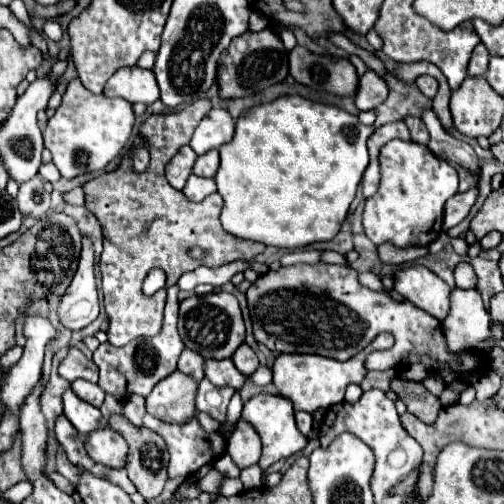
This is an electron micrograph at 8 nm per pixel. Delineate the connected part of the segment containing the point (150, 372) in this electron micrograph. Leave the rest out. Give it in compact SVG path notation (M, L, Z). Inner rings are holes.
M170 286L168 288L168 300L166 300L166 318L164 318L164 326L162 332L150 340L134 340L126 346L112 346L110 342L104 342L98 346L98 350L94 352L94 362L100 368L100 380L98 384L102 386L104 392L116 396L118 400L124 400L130 394L142 394L148 396L152 392L152 388L166 378L168 374L172 374L176 370L176 362L180 352L184 350L184 344L178 336L178 286Z

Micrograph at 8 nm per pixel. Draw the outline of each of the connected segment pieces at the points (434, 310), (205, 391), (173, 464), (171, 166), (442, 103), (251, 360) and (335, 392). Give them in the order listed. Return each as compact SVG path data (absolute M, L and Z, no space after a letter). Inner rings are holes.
M426 266L400 268L394 274L394 290L438 320L446 318L446 312L450 308L450 286Z
M200 380L198 382L198 392L196 392L196 410L208 412L212 418L218 422L226 420L226 410L228 402L236 390L234 388L218 388L210 384L210 380Z
M144 414L144 426L154 430L156 434L160 434L166 440L168 450L170 450L170 464L168 464L170 478L192 478L204 464L214 462L220 454L226 452L226 436L222 432L206 434L196 416L184 424L168 424L150 414Z
M182 146L176 156L168 162L166 166L166 178L168 182L176 188L176 190L182 190L188 176L192 174L192 166L196 162L196 152L190 148L190 146Z
M438 74L436 80L438 80L440 88L438 88L438 94L432 98L432 110L436 112L438 120L442 122L442 128L448 132L448 130L452 128L452 116L450 116L450 108L448 108L448 102L450 102L450 94L452 94L452 90L450 90L450 86L448 86L444 74Z
M242 344L238 348L238 352L234 352L232 356L232 362L236 364L236 368L244 374L244 376L250 376L250 372L254 372L260 364L258 364L258 356L254 354L254 350L248 346L248 344Z
M380 334L374 338L358 356L346 360L346 362L336 362L332 358L316 356L316 354L280 354L274 362L274 386L278 392L288 398L294 404L294 410L304 410L304 412L314 412L318 408L330 408L334 404L340 404L344 400L344 390L348 384L360 384L368 370L364 366L366 356L378 348L392 348L394 338L390 334Z

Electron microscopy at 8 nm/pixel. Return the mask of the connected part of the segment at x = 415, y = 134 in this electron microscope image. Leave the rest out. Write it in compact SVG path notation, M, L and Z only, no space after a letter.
M406 116L406 118L404 118L404 124L410 128L410 134L412 134L412 140L414 140L414 142L428 144L430 134L428 134L426 124L424 124L420 118L416 118L416 116Z

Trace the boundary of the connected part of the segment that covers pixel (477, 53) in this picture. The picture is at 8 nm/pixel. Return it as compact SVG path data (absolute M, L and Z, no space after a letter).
M478 44L472 52L472 58L470 58L470 64L468 64L468 74L470 76L484 76L486 70L488 70L488 60L490 60L490 54L488 54L486 46Z

